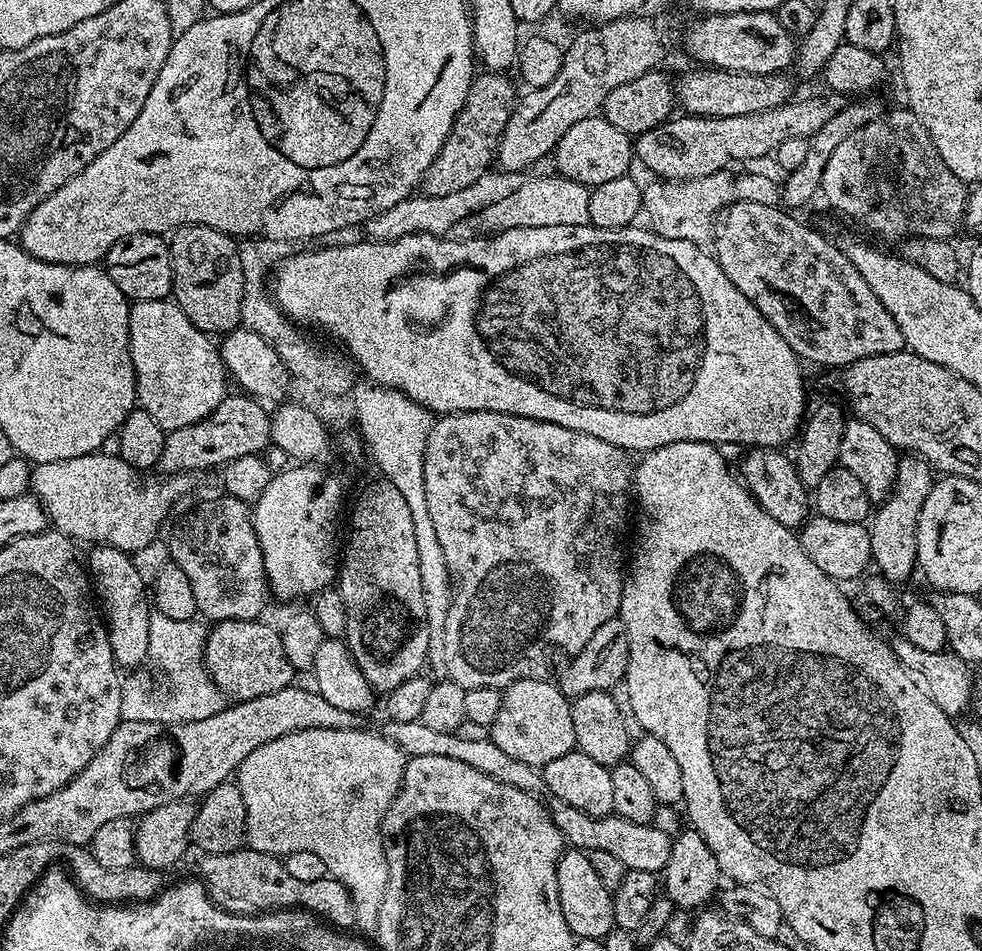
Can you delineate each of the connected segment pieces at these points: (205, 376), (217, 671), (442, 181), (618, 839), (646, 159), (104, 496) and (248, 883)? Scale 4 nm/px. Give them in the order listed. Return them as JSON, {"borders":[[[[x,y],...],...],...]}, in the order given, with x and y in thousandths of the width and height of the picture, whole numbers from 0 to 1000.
{"borders":[[[[174,314],[137,317],[130,326],[130,350],[132,376],[138,394],[138,420],[142,428],[147,429],[149,435],[153,435],[153,440],[167,450],[168,455],[209,442],[227,423],[230,388],[217,354],[202,348],[198,339],[193,339],[193,334],[189,334],[189,330]]],[[[265,650],[226,652],[212,660],[208,699],[224,727],[237,737],[267,734],[267,730],[279,730],[279,726],[287,726],[298,718],[299,703],[295,696],[291,696],[291,683],[287,683],[285,666],[269,654]]],[[[493,74],[482,83],[475,99],[475,107],[460,129],[458,141],[446,158],[442,170],[434,179],[430,190],[430,202],[433,206],[463,204],[465,200],[475,200],[479,191],[487,191],[491,183],[502,174],[505,155],[509,151],[509,142],[515,135],[515,128],[521,123],[525,111],[527,96],[521,84],[509,74]]],[[[562,839],[559,842],[556,845],[557,852],[562,857],[564,869],[568,869],[574,879],[575,889],[598,897],[617,894],[645,917],[672,919],[675,918],[678,906],[682,906],[685,880],[674,877],[674,873],[670,873],[665,866],[647,866],[626,856],[602,858],[593,852],[585,852],[585,848],[576,848],[576,843],[571,841]]],[[[854,99],[827,101],[824,105],[808,107],[772,120],[755,122],[703,122],[688,120],[671,130],[666,137],[658,137],[647,144],[646,164],[664,180],[665,186],[681,191],[719,187],[731,179],[757,170],[760,166],[785,164],[800,145],[823,147],[862,108]]],[[[103,473],[79,482],[36,489],[31,517],[44,532],[52,554],[70,568],[95,568],[95,573],[110,572],[133,583],[164,563],[163,550],[195,515],[197,502],[171,498],[164,509],[159,505],[146,505],[143,502],[146,499],[121,477],[109,479],[108,476]]],[[[252,890],[237,896],[214,896],[203,901],[203,924],[219,951],[230,959],[268,961],[281,956],[310,956],[337,975],[347,978],[363,976],[360,948],[356,936],[348,927],[337,923],[308,927],[291,915],[288,903],[264,896]]]]}

